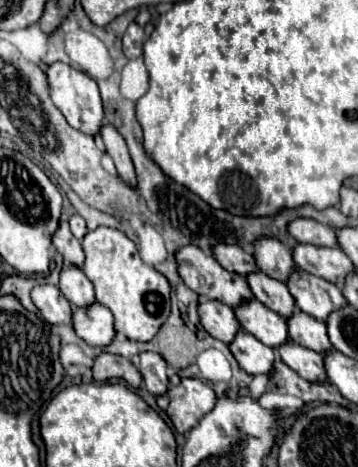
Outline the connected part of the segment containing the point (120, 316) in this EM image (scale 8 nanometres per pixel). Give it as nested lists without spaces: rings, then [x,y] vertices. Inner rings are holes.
[[[98,227],[82,239],[86,261],[82,271],[92,281],[96,299],[114,315],[116,333],[132,341],[150,341],[170,315],[170,283],[152,265],[144,263],[136,245],[118,229]]]

